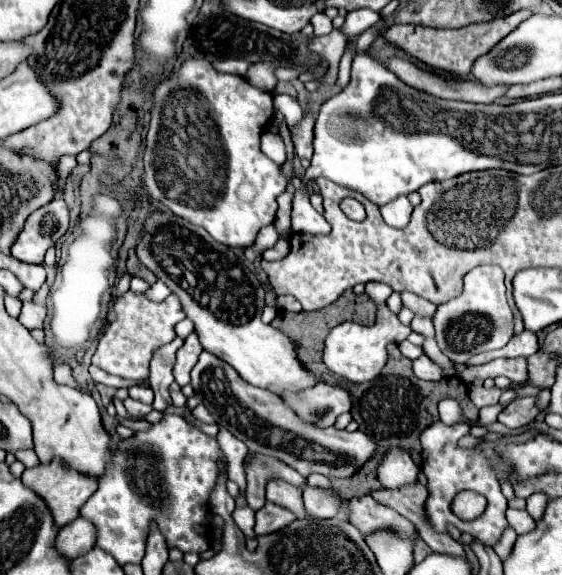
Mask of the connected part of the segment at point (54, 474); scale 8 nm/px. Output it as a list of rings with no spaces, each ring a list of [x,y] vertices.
[[[59,458],[51,460],[49,464],[39,464],[35,468],[27,468],[21,476],[23,484],[33,488],[37,494],[41,494],[41,498],[47,500],[53,516],[55,516],[55,522],[57,526],[65,526],[69,522],[73,522],[77,516],[79,516],[79,510],[81,506],[89,500],[89,496],[97,490],[97,480],[95,476],[87,476],[87,474],[81,474],[77,470],[73,470],[71,466],[67,466],[65,462],[61,462]]]

